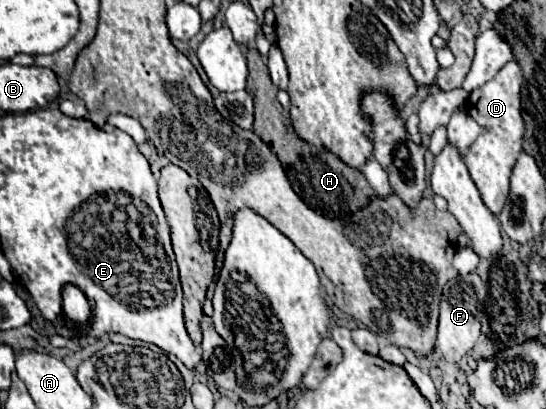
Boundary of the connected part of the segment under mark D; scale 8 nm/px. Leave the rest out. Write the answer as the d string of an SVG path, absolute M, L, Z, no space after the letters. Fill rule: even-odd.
M509 61L489 83L485 83L469 95L469 105L473 109L469 113L479 123L481 135L469 147L465 163L483 197L483 203L493 215L497 215L503 209L503 203L509 195L511 169L521 153L521 141L525 131L521 119L521 81L521 68L515 61Z

